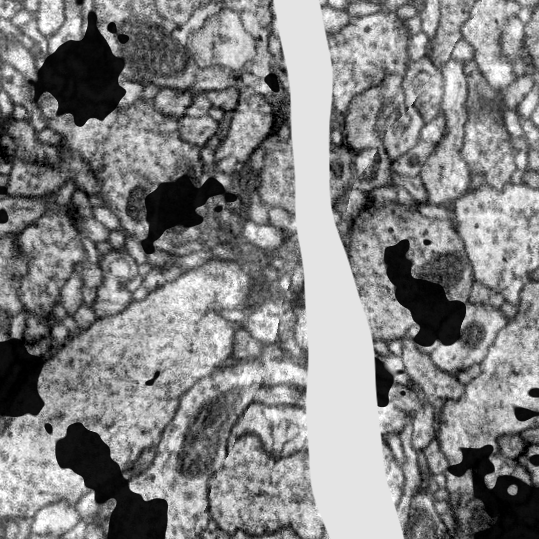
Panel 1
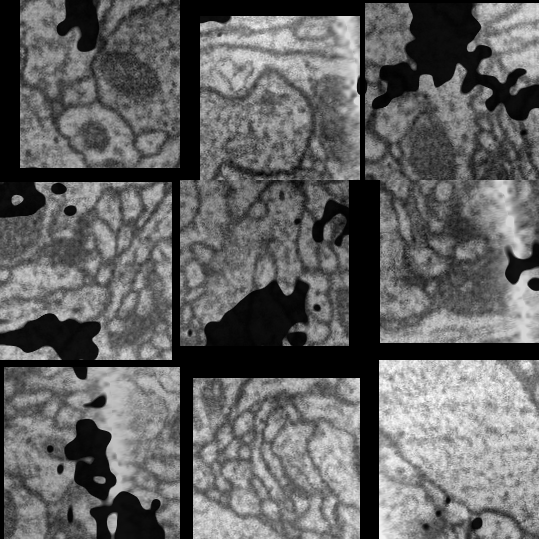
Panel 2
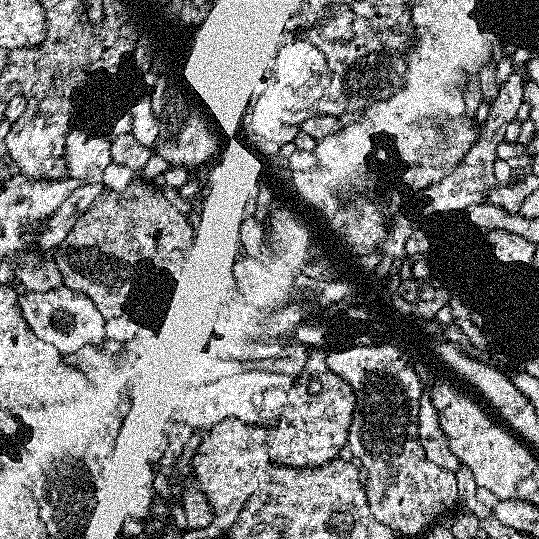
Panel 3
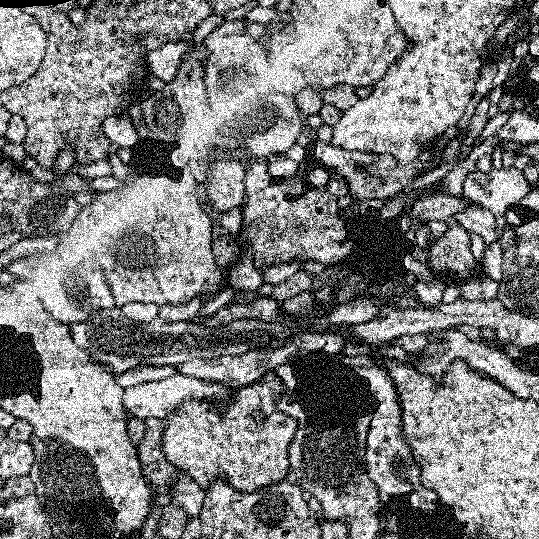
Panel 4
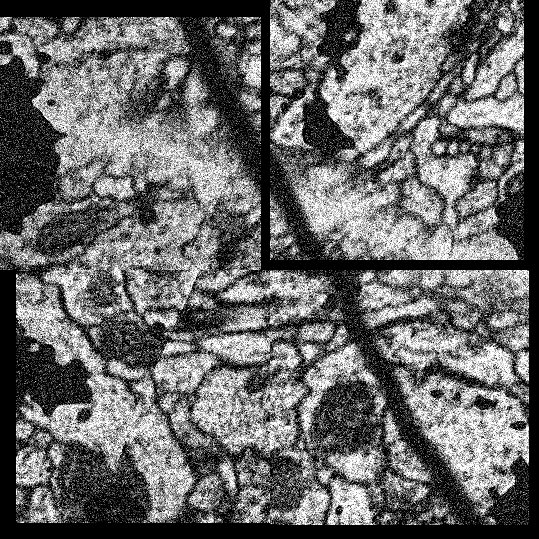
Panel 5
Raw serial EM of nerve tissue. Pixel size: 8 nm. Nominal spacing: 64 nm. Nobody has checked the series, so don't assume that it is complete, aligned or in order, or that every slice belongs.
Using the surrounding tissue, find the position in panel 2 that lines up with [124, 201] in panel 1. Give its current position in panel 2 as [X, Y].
[227, 401]

